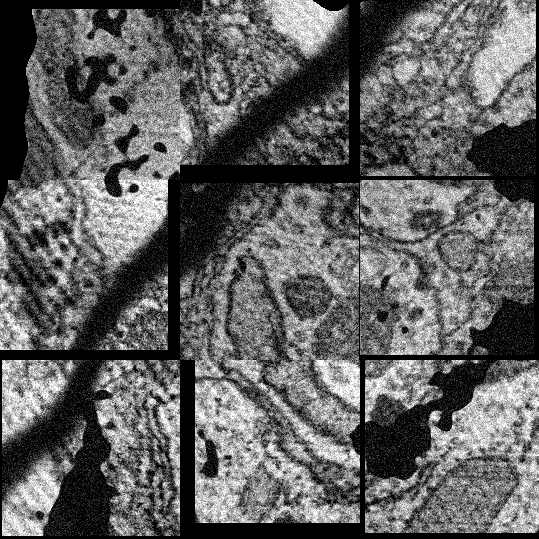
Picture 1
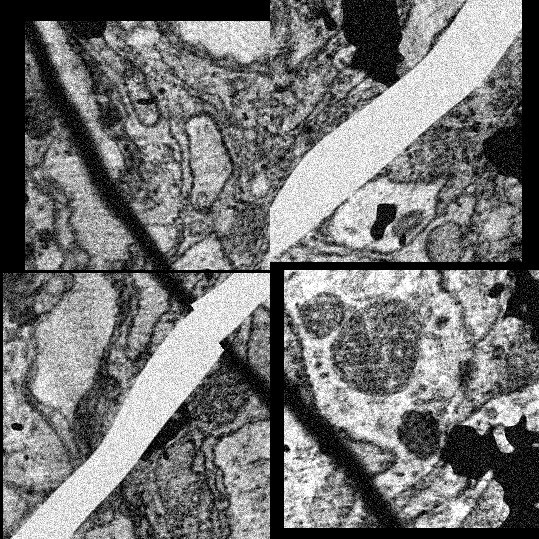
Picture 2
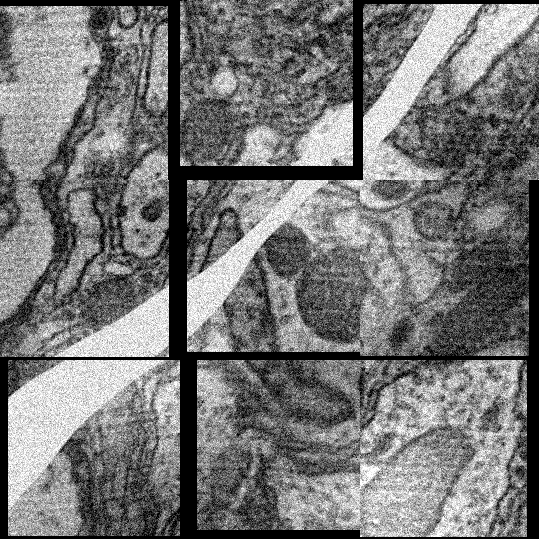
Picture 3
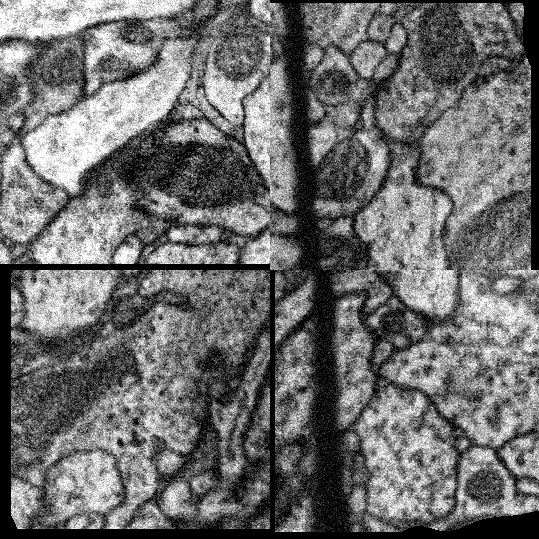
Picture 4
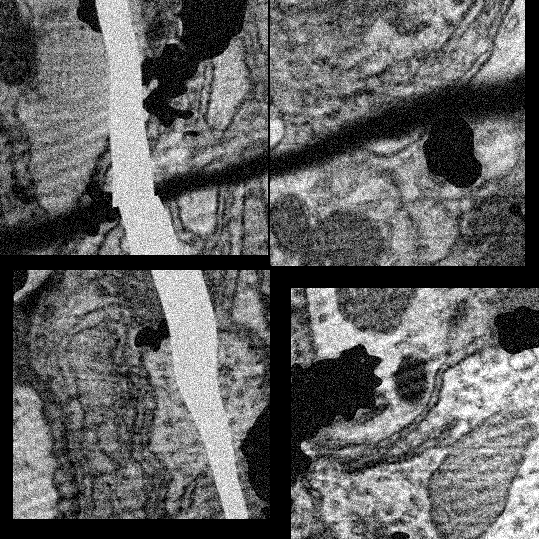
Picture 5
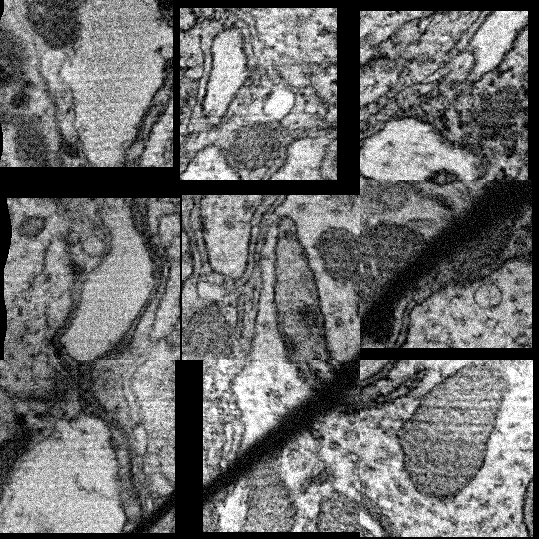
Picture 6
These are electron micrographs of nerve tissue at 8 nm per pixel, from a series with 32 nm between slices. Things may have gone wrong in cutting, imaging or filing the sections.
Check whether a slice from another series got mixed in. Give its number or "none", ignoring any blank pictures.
4

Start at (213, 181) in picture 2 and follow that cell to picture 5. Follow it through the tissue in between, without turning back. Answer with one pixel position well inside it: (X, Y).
(231, 78)

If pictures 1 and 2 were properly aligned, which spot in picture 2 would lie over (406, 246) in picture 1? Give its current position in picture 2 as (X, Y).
(393, 255)

